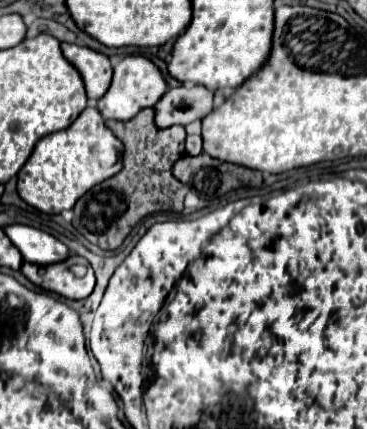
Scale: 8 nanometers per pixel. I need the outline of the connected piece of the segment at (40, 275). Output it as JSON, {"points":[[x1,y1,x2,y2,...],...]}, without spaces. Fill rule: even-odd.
{"points":[[69,256,65,262,59,264,51,264,51,266,41,266,41,264,31,264,31,262,23,262,21,272,37,286,41,286,43,290,55,292,63,298,87,298,93,292,95,286,95,276,93,280,81,280,71,272,71,266,75,264,83,264,89,266,89,262,81,256]]}

